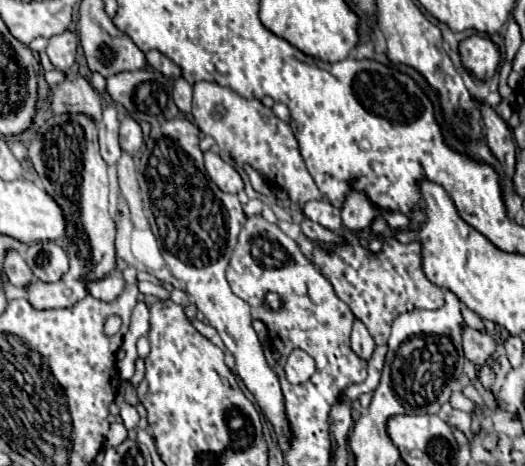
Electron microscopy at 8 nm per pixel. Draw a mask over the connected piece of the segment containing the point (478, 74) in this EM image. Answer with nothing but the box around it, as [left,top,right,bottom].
[458,35,500,81]

